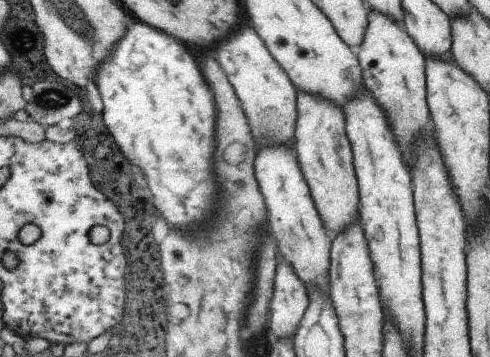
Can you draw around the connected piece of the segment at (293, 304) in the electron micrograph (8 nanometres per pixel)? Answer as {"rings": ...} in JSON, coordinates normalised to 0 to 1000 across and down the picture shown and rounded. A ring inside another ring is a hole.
{"rings":[[[565,717],[557,768],[557,812],[549,835],[549,919],[565,947],[598,947],[622,874],[622,807],[598,751]]]}

